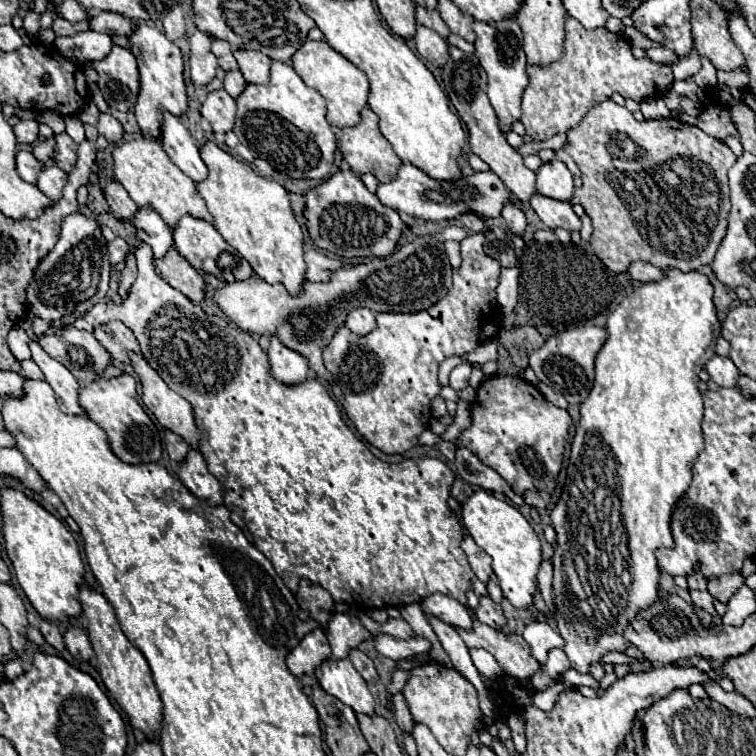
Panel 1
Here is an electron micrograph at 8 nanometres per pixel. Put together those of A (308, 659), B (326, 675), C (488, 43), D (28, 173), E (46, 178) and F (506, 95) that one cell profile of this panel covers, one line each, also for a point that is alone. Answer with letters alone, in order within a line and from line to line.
A
B
C F
D
E

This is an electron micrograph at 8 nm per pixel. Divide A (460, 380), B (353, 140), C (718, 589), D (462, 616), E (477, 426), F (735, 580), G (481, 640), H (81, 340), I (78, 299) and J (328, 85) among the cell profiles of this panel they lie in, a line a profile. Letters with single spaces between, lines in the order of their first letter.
A
B
C F
D
E
G
H
I
J

